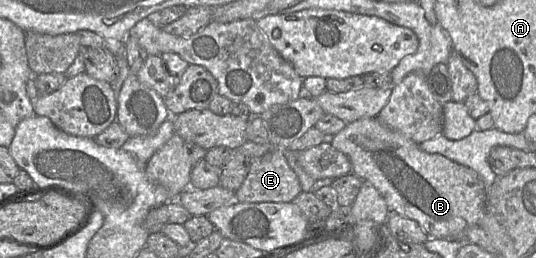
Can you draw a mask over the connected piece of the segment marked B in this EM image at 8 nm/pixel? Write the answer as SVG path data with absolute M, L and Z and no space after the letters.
M376 117L348 123L337 134L325 135L325 142L349 158L351 172L362 181L371 183L378 190L391 213L416 221L428 237L446 239L456 236L467 227L481 226L488 190L479 174L441 154L425 152L419 144L402 133L383 125Z

